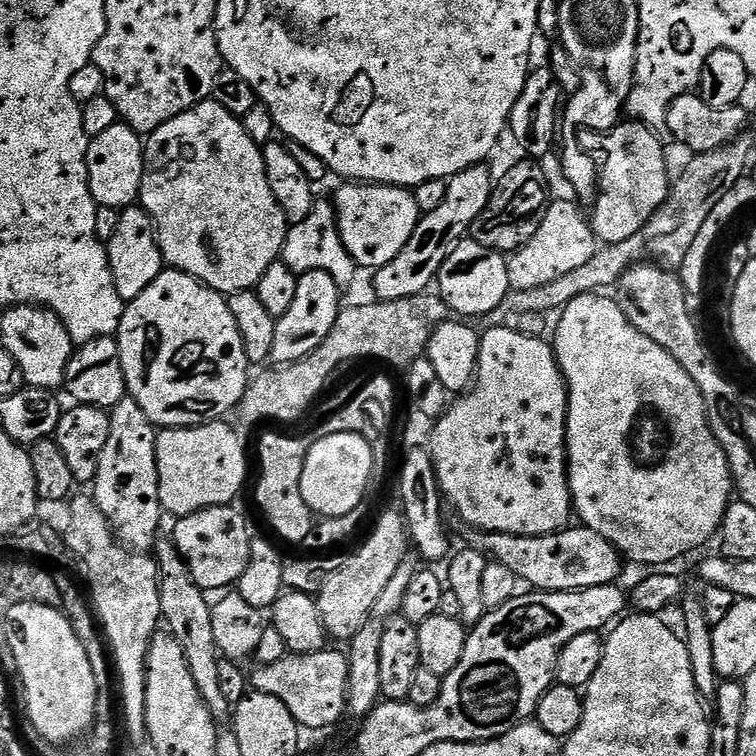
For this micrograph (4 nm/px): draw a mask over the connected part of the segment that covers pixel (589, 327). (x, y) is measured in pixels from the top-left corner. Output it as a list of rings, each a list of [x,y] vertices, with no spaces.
[[[590,292],[578,296],[562,309],[558,319],[554,347],[564,381],[568,383],[568,481],[572,491],[572,507],[578,520],[580,516],[579,523],[602,534],[602,538],[613,544],[625,561],[633,560],[636,564],[668,564],[702,547],[711,536],[713,539],[719,533],[734,496],[734,485],[728,459],[710,430],[708,411],[698,386],[694,386],[694,378],[690,378],[678,361],[665,348],[658,346],[658,342],[646,338],[646,334],[637,330],[620,308],[619,299],[612,297],[611,300],[608,294]]]

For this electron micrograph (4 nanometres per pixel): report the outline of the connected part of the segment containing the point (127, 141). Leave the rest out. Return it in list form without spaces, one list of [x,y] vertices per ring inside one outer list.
[[[123,122],[110,126],[102,134],[88,141],[88,181],[92,197],[101,208],[131,208],[139,201],[142,174],[144,173],[144,145],[141,133]]]

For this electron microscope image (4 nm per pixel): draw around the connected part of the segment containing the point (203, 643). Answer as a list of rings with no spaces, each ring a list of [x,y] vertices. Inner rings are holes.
[[[157,539],[154,559],[160,565],[160,614],[163,623],[168,624],[167,631],[182,646],[186,654],[186,662],[190,666],[190,674],[198,686],[198,694],[206,702],[210,714],[217,722],[229,719],[230,706],[226,702],[226,694],[222,694],[222,686],[218,683],[218,666],[222,659],[216,643],[210,618],[212,604],[207,600],[205,589],[199,588],[182,558],[182,554],[171,539]]]

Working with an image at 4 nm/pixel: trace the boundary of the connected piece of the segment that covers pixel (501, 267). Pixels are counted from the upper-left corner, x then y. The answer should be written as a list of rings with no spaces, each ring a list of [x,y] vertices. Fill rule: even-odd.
[[[466,238],[458,246],[454,246],[454,254],[450,254],[446,262],[442,262],[442,270],[438,277],[438,295],[453,313],[458,312],[456,314],[459,317],[486,318],[494,309],[502,306],[502,302],[511,291],[508,256],[490,250],[471,238]]]

